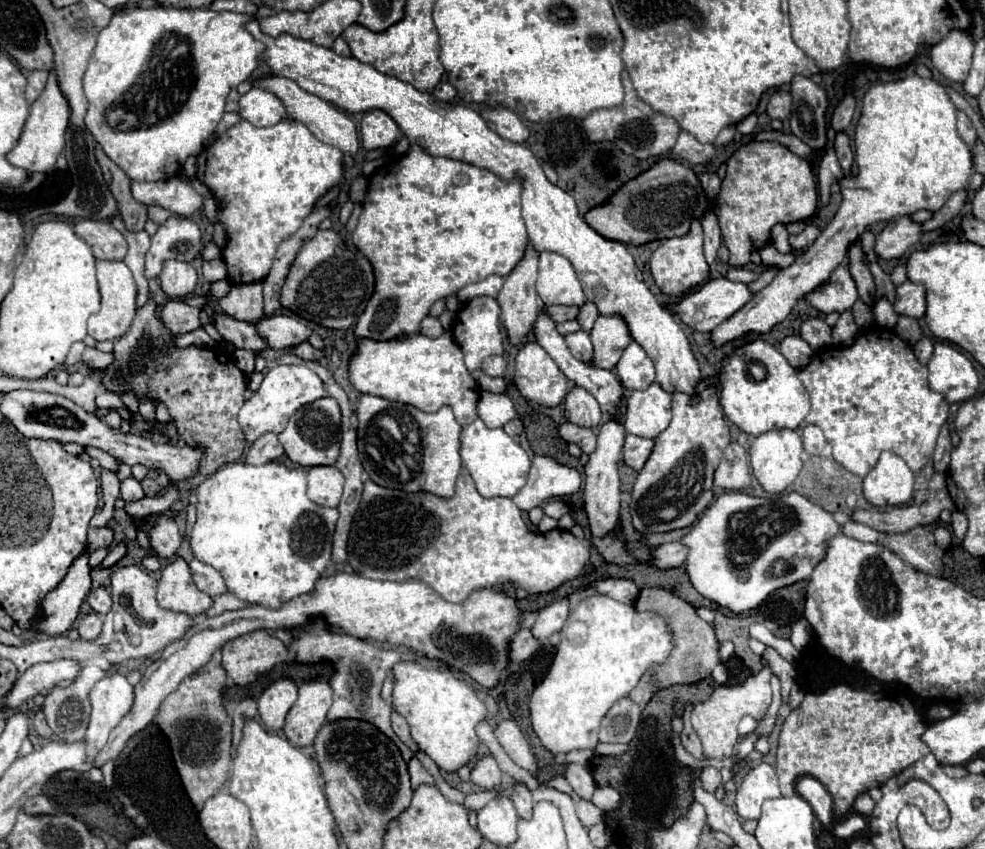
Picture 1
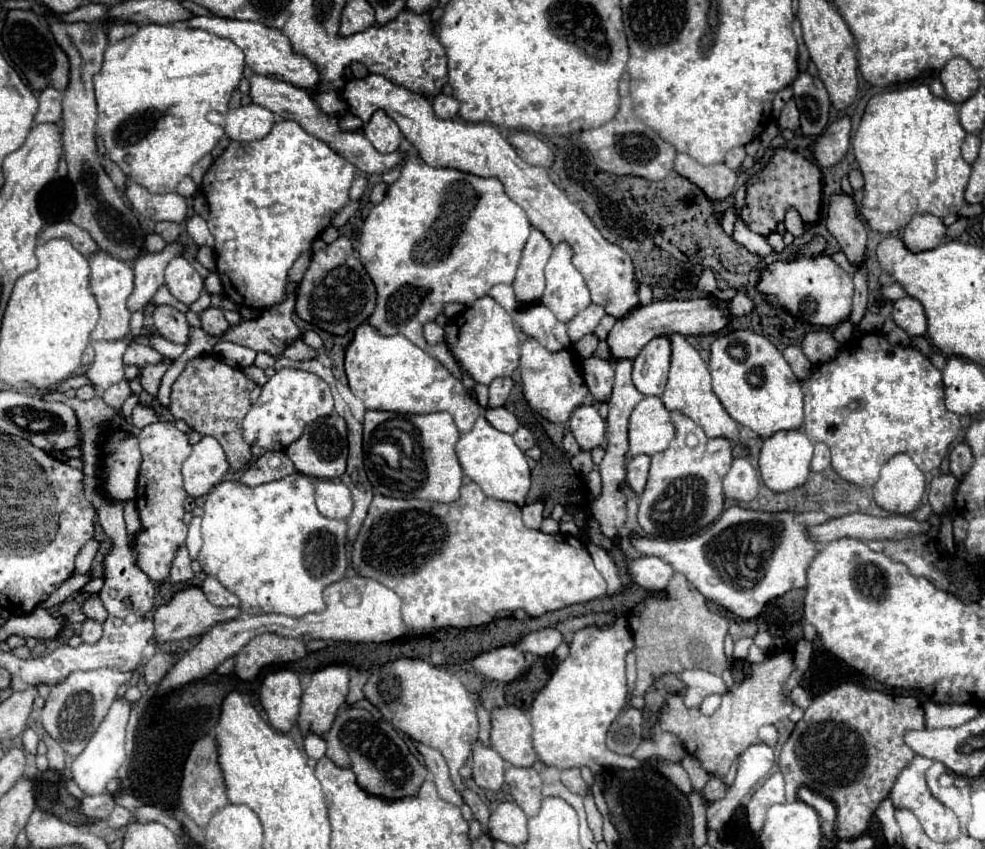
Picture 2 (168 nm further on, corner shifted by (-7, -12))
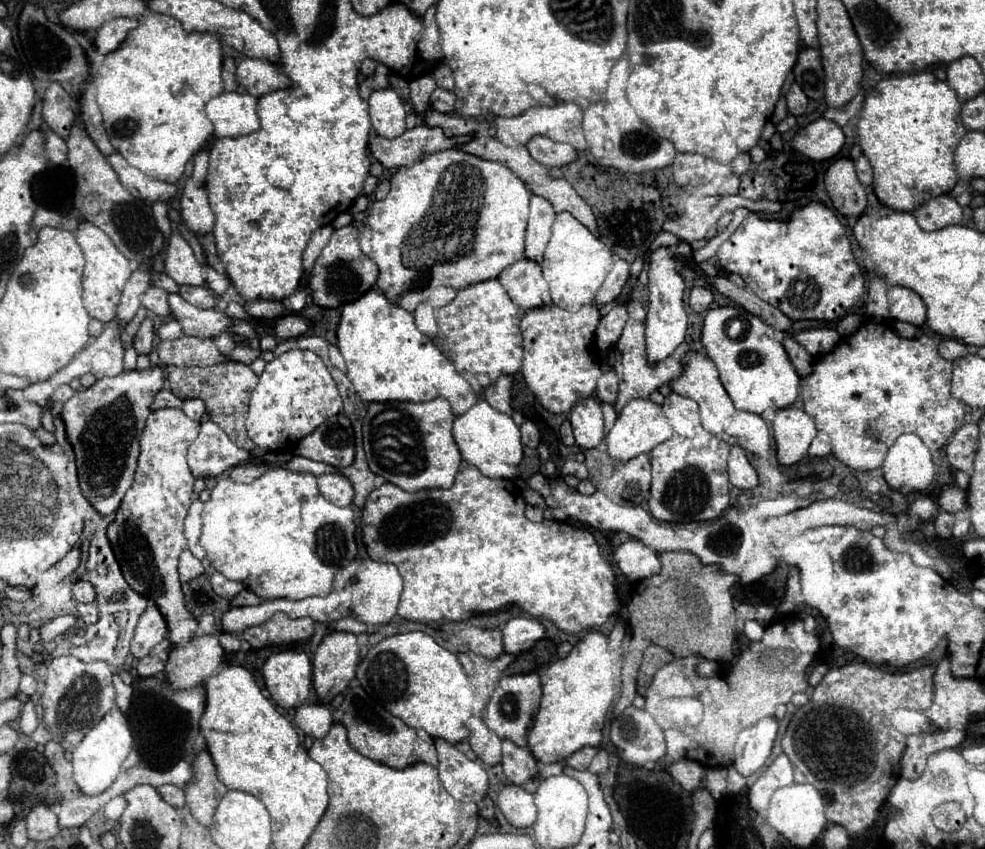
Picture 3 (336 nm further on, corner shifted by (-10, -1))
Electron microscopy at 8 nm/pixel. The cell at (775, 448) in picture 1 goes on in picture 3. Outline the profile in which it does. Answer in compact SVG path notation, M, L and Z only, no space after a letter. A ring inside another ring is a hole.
M784 407L774 419L776 455L782 465L794 465L808 455L808 447L816 437L818 429L814 419L798 407Z

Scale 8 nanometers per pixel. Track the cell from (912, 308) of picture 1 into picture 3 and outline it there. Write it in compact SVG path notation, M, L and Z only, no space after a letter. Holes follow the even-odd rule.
M888 287L888 303L890 313L894 319L912 323L912 325L924 325L926 321L926 305L922 303L920 295L906 287Z

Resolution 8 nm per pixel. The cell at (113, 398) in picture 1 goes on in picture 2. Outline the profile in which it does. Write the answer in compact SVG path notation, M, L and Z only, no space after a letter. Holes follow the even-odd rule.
M137 404L135 410L133 410L133 414L131 414L131 422L133 422L133 426L137 426L137 428L141 430L141 428L145 428L147 424L157 422L157 416L155 416L155 412L153 412L151 408L145 408L145 406Z

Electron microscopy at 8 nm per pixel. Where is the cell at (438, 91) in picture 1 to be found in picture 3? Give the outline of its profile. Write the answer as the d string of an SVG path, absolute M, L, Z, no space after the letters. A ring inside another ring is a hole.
M434 89L434 93L430 95L430 105L438 113L452 113L454 111L454 99L456 99L456 95L452 91Z

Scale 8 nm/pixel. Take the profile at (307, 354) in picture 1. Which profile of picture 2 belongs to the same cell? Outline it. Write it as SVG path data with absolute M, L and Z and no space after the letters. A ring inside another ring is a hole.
M297 340L291 346L287 346L283 356L291 358L291 360L313 360L313 358L317 358L317 352L311 346L307 346L303 340Z

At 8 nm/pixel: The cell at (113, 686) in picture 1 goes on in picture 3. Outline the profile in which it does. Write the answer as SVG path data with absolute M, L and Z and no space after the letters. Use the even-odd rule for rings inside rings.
M118 707L110 709L110 713L106 713L104 719L86 733L80 745L72 749L72 767L74 767L72 779L76 781L80 793L84 795L104 793L116 781L116 775L122 771L122 763L128 757L132 745L134 745L134 739L126 723L126 717Z

